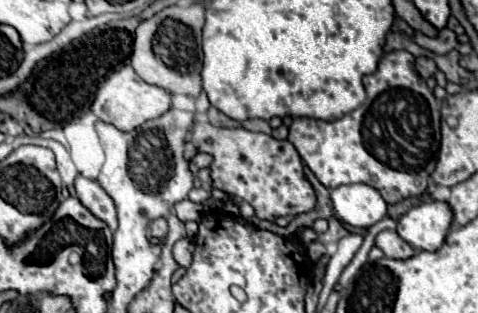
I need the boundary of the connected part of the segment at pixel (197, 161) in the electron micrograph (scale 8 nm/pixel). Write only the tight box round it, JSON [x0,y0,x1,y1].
[190,153,210,175]

